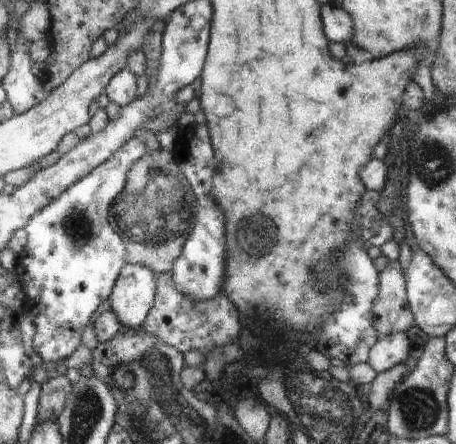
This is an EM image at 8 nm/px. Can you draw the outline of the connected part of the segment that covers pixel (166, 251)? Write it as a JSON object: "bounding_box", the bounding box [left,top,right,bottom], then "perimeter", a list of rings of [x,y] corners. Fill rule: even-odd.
{"bounding_box":[108,147,197,274],"perimeter":[[[148,147],[147,152],[130,168],[122,193],[108,210],[110,227],[124,242],[126,263],[139,263],[149,267],[156,274],[169,272],[195,225],[197,202],[189,189],[190,183],[183,177],[173,152],[162,147],[158,150],[151,150]]]}

